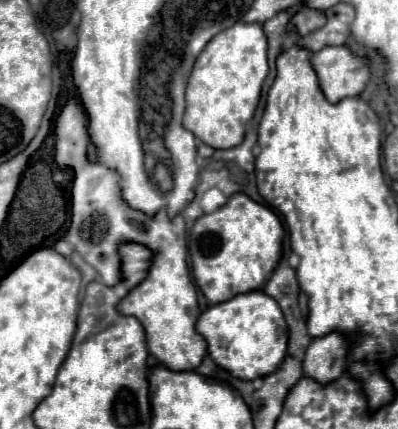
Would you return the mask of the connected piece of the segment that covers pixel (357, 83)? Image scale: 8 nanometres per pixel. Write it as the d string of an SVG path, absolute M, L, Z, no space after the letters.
M344 45L312 53L310 63L318 75L320 89L330 103L338 103L346 97L358 97L370 79L364 59L350 53Z

